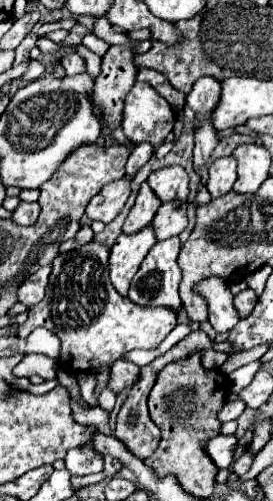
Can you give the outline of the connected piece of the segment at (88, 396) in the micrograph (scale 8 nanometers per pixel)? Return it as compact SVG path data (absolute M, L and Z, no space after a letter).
M78 372L76 380L78 380L78 386L80 386L82 400L90 408L96 408L98 406L98 398L96 398L96 392L94 392L94 374L90 374L90 372Z

